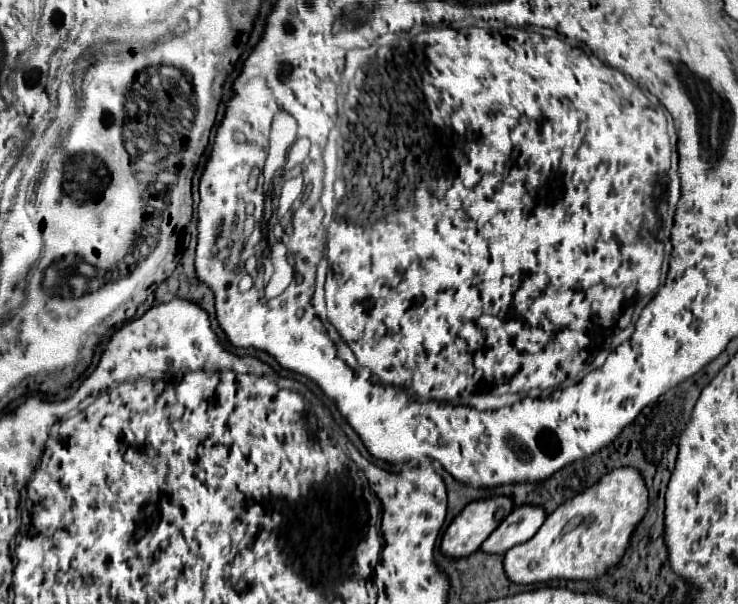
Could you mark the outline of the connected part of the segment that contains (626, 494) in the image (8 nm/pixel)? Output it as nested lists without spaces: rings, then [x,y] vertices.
[[[620,467],[606,473],[586,491],[564,501],[550,513],[540,531],[528,541],[504,553],[504,569],[510,581],[532,585],[550,579],[594,581],[620,563],[638,523],[648,513],[648,487],[636,467]]]

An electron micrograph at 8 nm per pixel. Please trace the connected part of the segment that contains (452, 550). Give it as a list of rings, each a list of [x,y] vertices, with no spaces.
[[[506,495],[472,501],[450,523],[442,537],[440,549],[450,557],[466,557],[468,553],[478,551],[502,519],[512,513],[512,509],[514,501]]]

